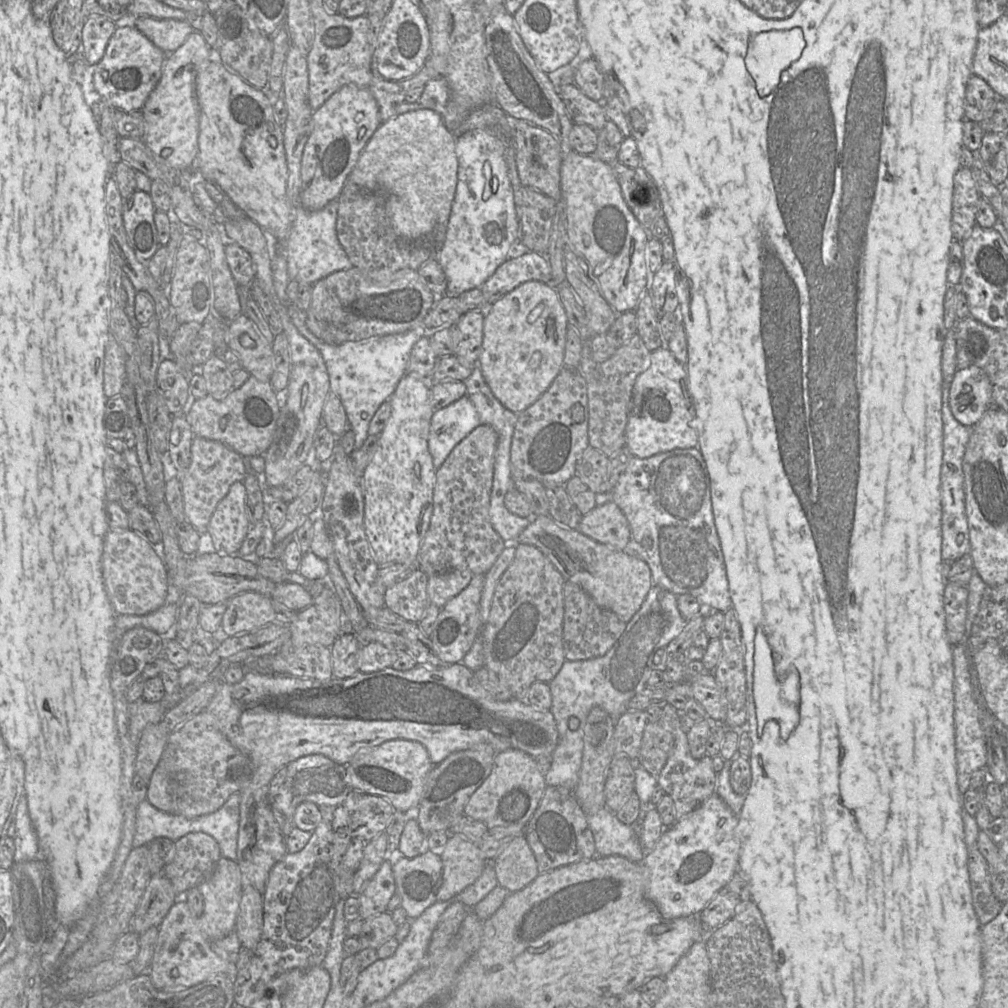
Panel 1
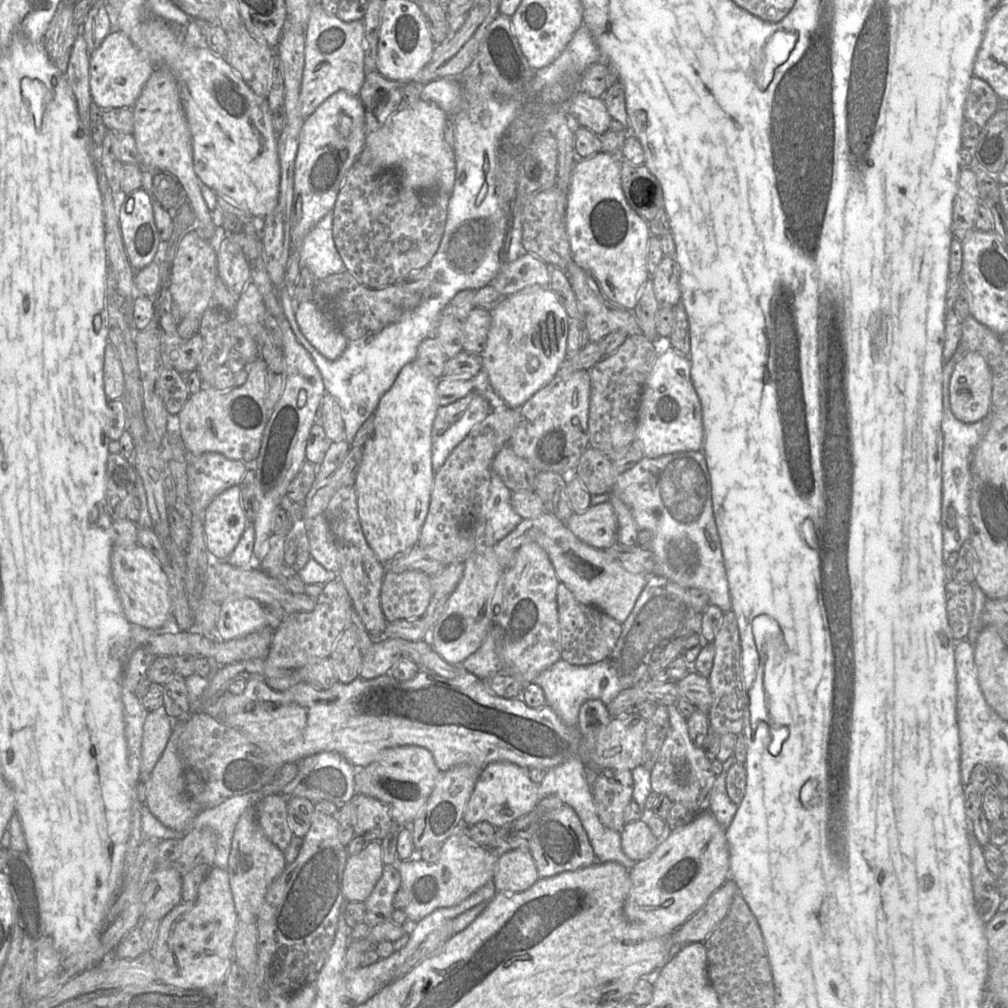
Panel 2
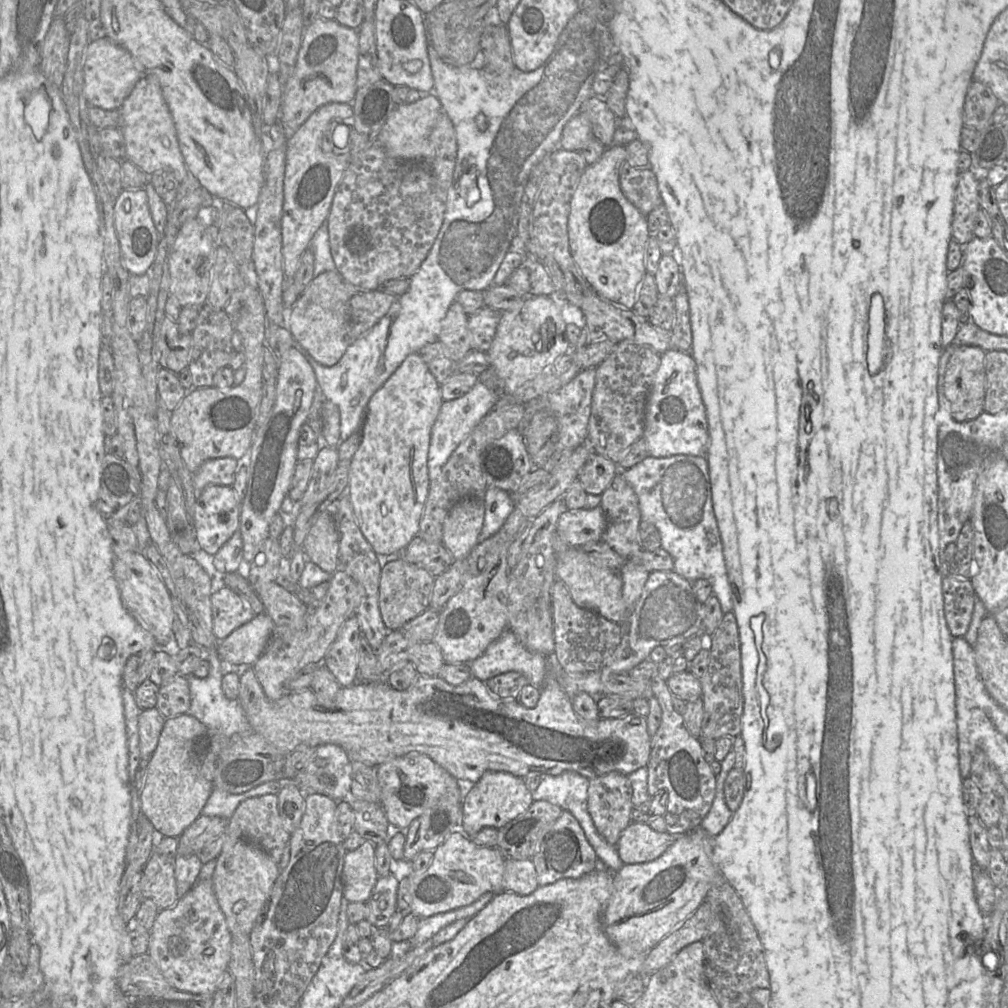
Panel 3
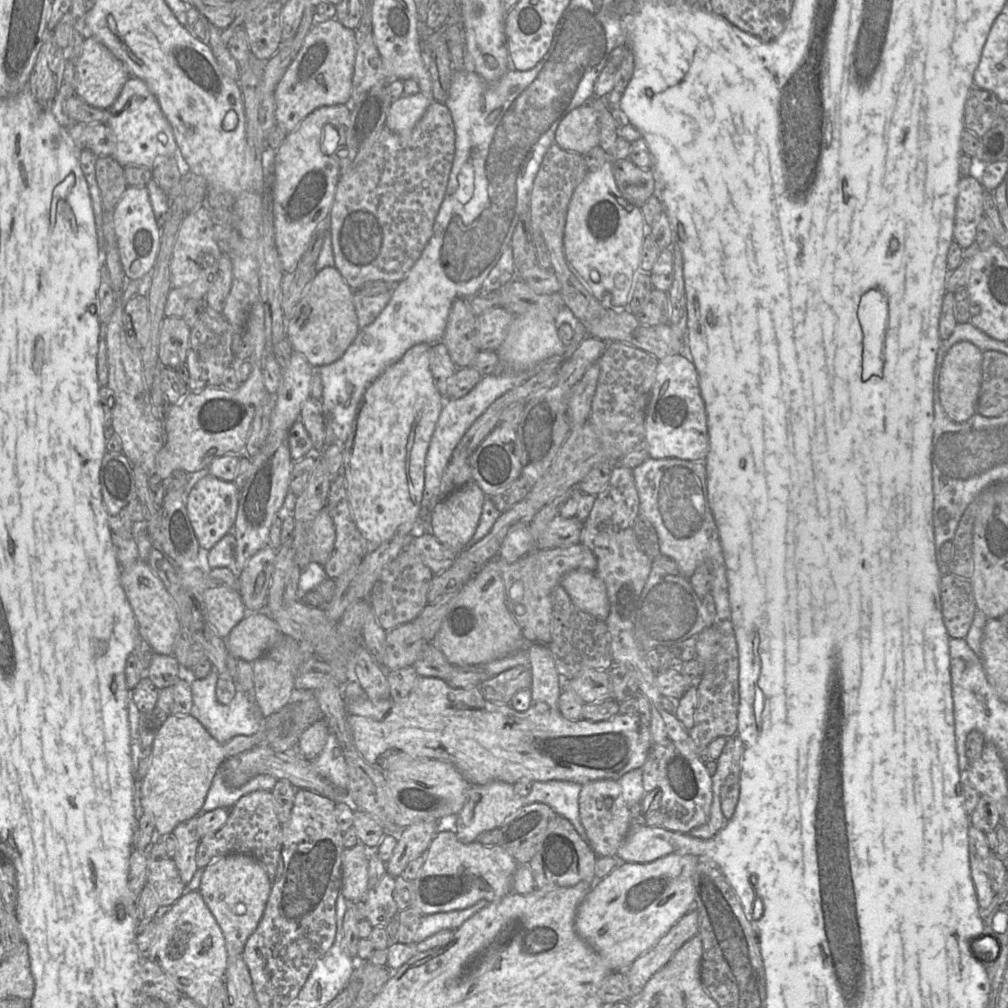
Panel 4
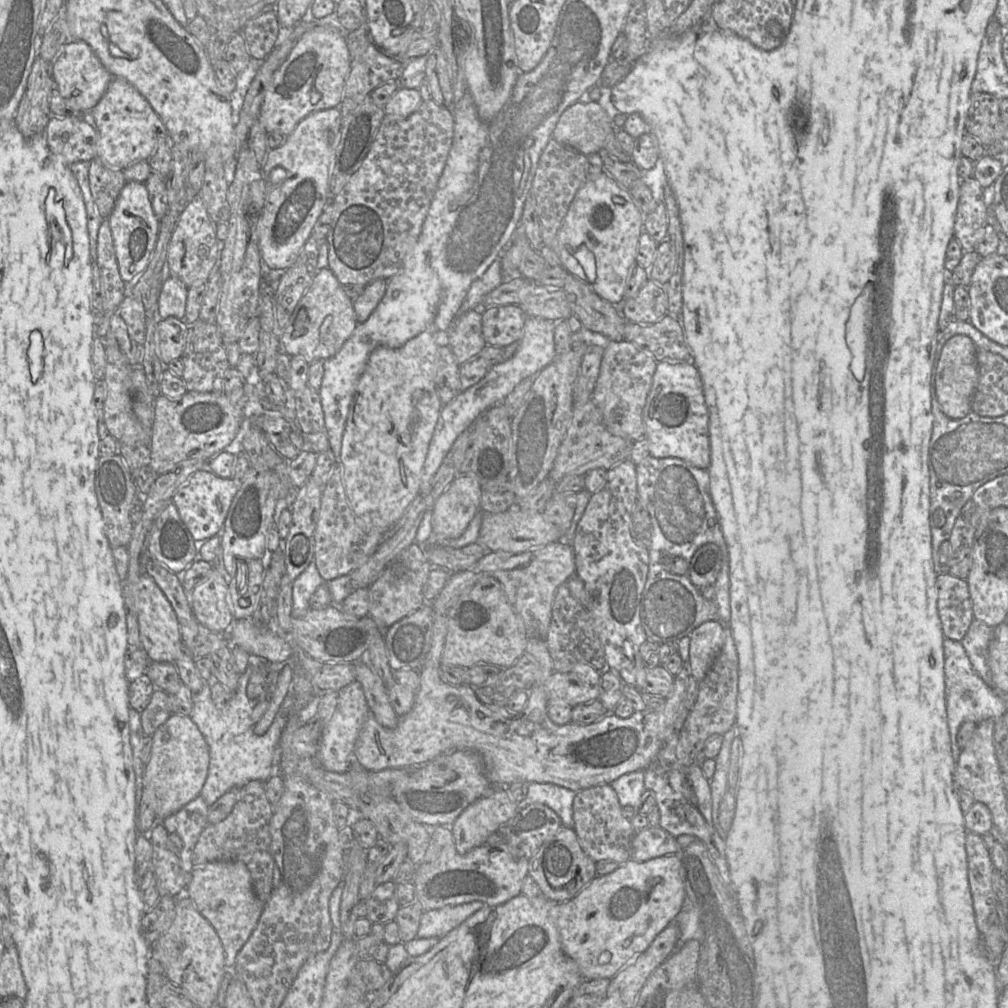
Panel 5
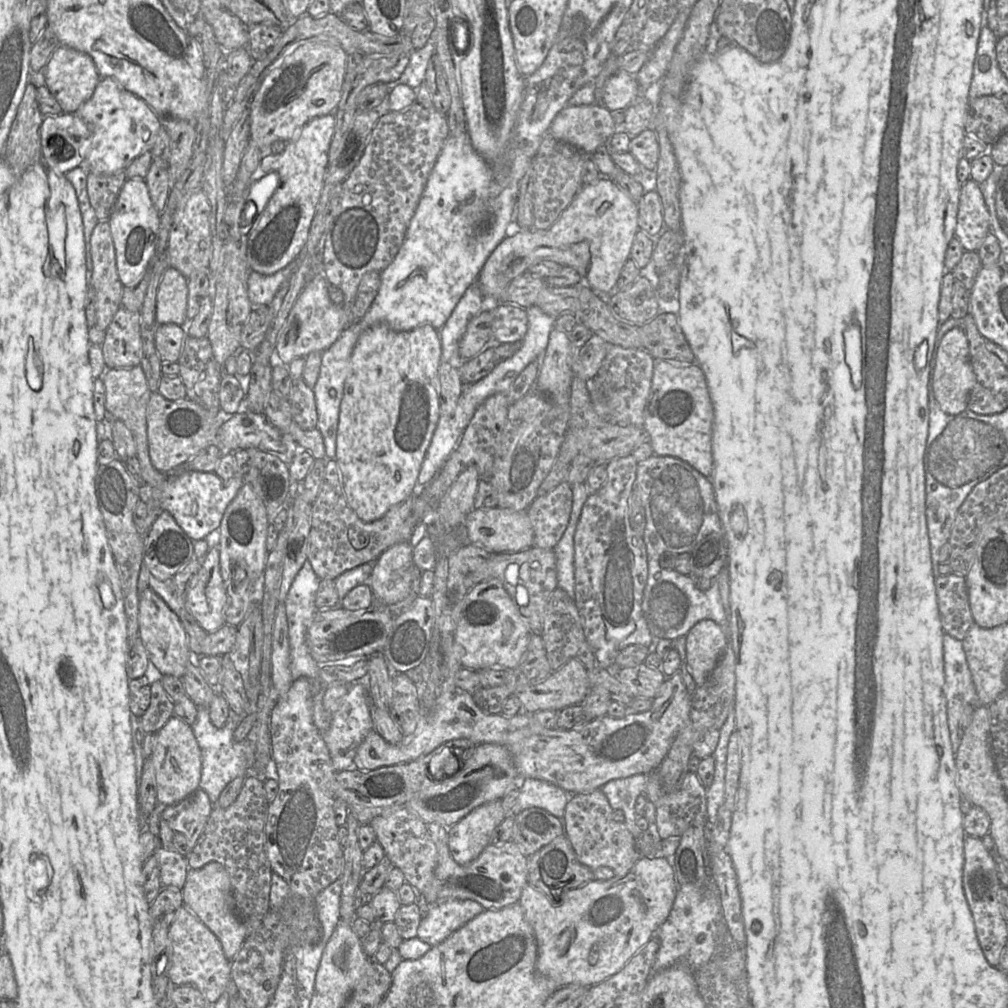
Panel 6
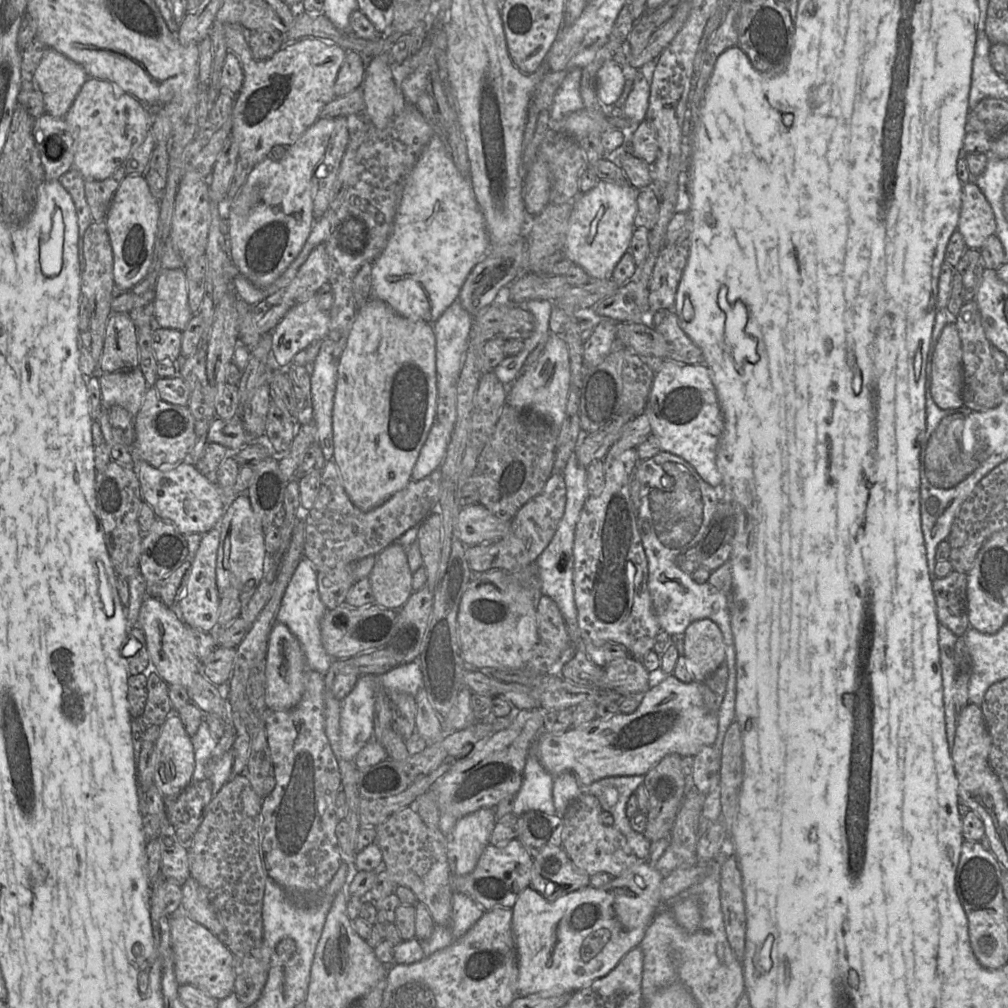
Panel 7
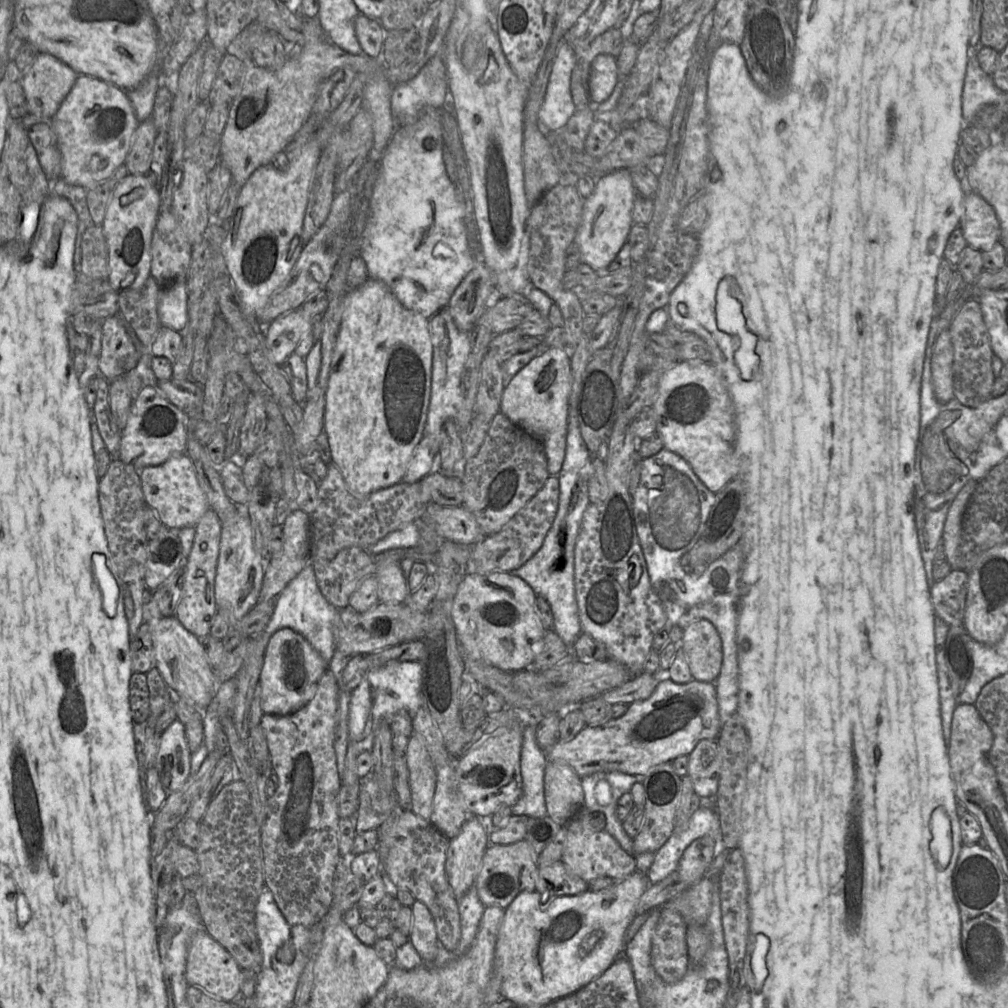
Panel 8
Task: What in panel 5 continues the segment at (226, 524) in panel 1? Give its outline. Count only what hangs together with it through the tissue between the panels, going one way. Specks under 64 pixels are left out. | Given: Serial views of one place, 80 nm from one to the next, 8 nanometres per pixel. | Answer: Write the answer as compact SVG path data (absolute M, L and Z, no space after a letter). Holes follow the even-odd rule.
M200 470L191 475L175 493L172 502L195 540L197 553L205 541L217 535L223 528L238 489L239 484L232 478L225 479L211 471Z

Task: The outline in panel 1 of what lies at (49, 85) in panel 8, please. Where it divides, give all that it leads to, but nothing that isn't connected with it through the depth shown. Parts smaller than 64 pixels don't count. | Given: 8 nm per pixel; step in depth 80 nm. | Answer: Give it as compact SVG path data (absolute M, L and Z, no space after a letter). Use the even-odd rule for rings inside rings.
M134 26L118 27L104 56L94 65L93 85L101 101L124 111L142 110L157 86L167 54Z

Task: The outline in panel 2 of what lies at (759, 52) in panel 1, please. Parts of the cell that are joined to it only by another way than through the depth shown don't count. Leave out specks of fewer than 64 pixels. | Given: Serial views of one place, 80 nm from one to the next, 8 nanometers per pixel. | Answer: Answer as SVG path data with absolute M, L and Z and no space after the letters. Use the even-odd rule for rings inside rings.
M778 31L769 37L764 47L765 63L756 77L756 84L761 89L771 83L775 69L787 61L796 42L796 33L789 31Z

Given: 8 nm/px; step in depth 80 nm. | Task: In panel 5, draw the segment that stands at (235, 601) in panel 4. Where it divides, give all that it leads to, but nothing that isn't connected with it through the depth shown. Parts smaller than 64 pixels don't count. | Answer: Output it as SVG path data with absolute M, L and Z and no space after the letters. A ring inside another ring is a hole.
M221 561L211 564L214 564L215 567L209 571L206 579L197 584L189 593L189 603L200 625L209 631L228 634L235 620L229 600L229 581L231 577L227 575Z

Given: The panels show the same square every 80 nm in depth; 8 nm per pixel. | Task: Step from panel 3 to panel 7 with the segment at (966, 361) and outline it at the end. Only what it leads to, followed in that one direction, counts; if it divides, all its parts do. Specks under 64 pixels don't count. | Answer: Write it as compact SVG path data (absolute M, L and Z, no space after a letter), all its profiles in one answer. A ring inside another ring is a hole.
M955 323L947 324L933 355L932 398L941 409L964 405L962 343Z

